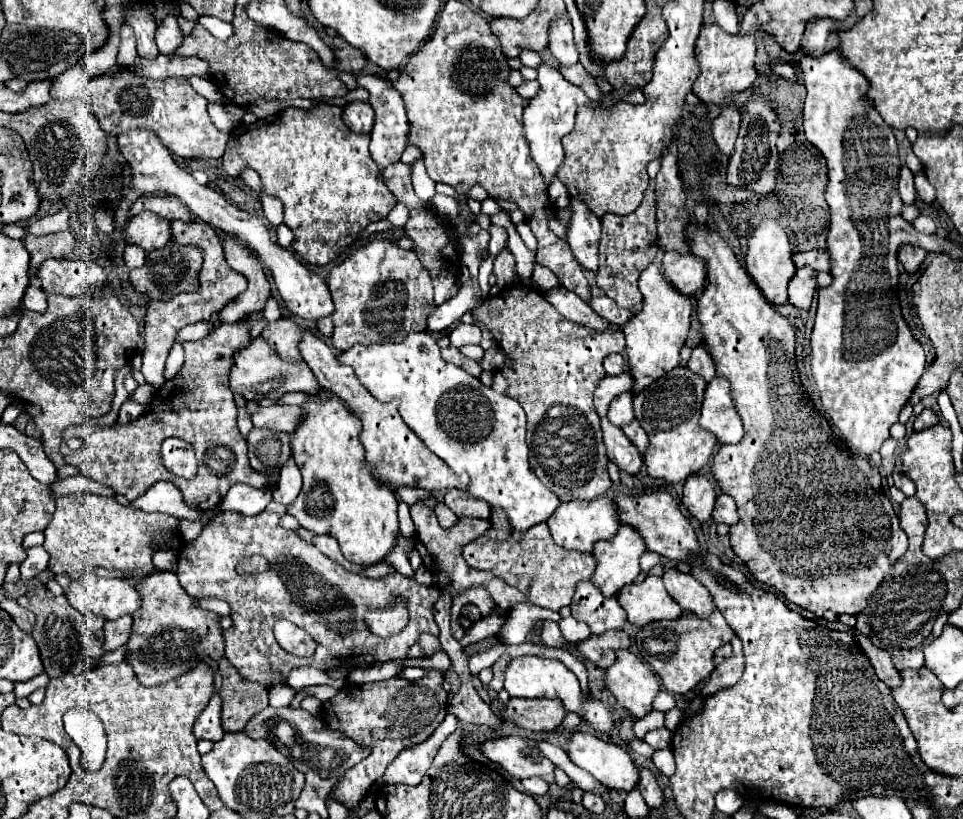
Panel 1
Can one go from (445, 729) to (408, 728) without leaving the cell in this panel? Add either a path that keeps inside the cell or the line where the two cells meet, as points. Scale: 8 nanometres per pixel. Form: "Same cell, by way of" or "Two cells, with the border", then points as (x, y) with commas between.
Two cells, with the border (373, 787), (374, 782), (383, 777), (389, 763), (392, 763), (393, 759), (406, 748), (421, 744), (425, 739), (428, 739), (445, 720), (449, 711)

